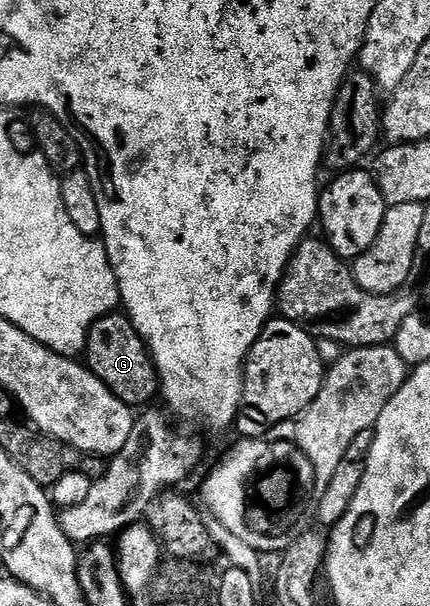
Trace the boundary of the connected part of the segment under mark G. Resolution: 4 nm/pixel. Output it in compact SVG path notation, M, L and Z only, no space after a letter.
M125 314L101 316L90 327L90 333L86 336L84 363L96 374L96 378L100 378L100 382L104 382L104 386L108 386L108 390L125 404L146 404L159 391L154 359L151 358L140 334L134 329L134 323Z

